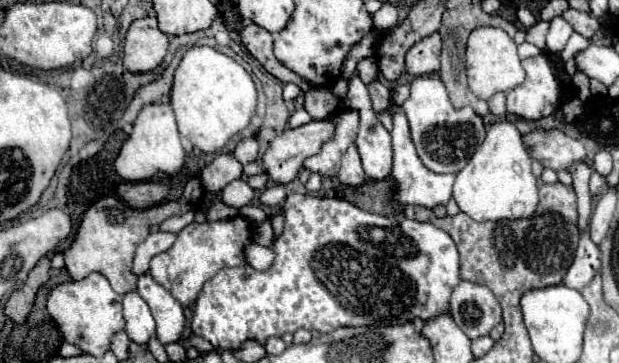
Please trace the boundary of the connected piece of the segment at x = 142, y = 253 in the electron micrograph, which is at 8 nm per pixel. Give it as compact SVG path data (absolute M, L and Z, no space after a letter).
M155 231L151 233L139 247L133 259L133 273L135 275L143 275L149 271L149 263L157 253L167 251L175 241L173 233L163 233L163 231Z

